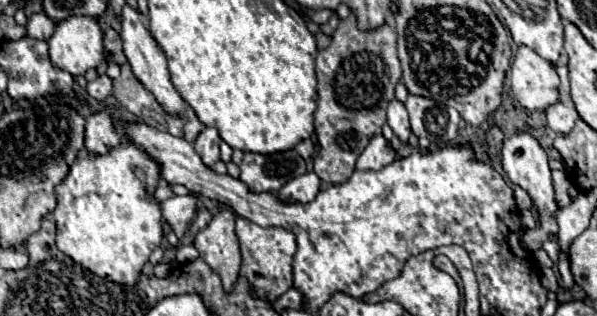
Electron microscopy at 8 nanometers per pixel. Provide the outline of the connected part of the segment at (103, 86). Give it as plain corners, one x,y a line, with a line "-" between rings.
102,75
102,77
94,79
92,83
88,83
86,91
88,91
88,95
94,97
96,101
104,101
104,99
110,95
110,91
112,91
112,79
110,79
108,75

